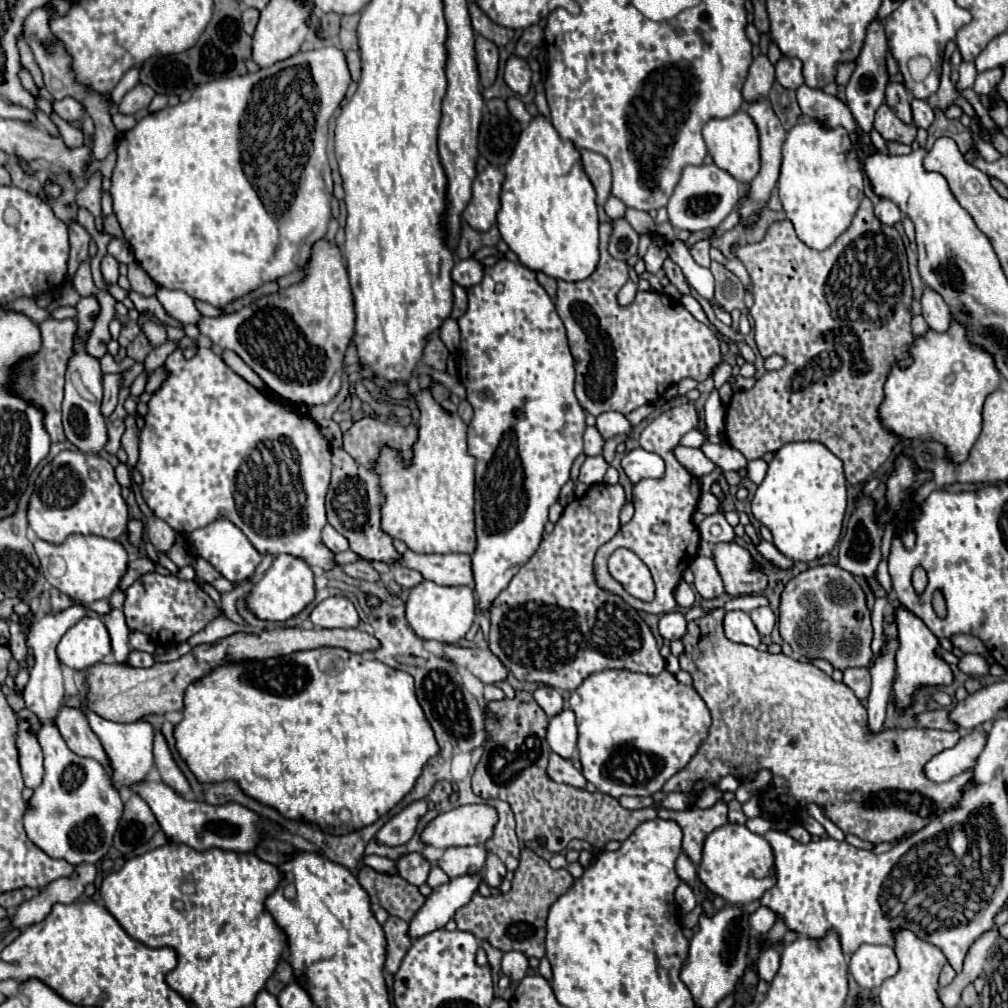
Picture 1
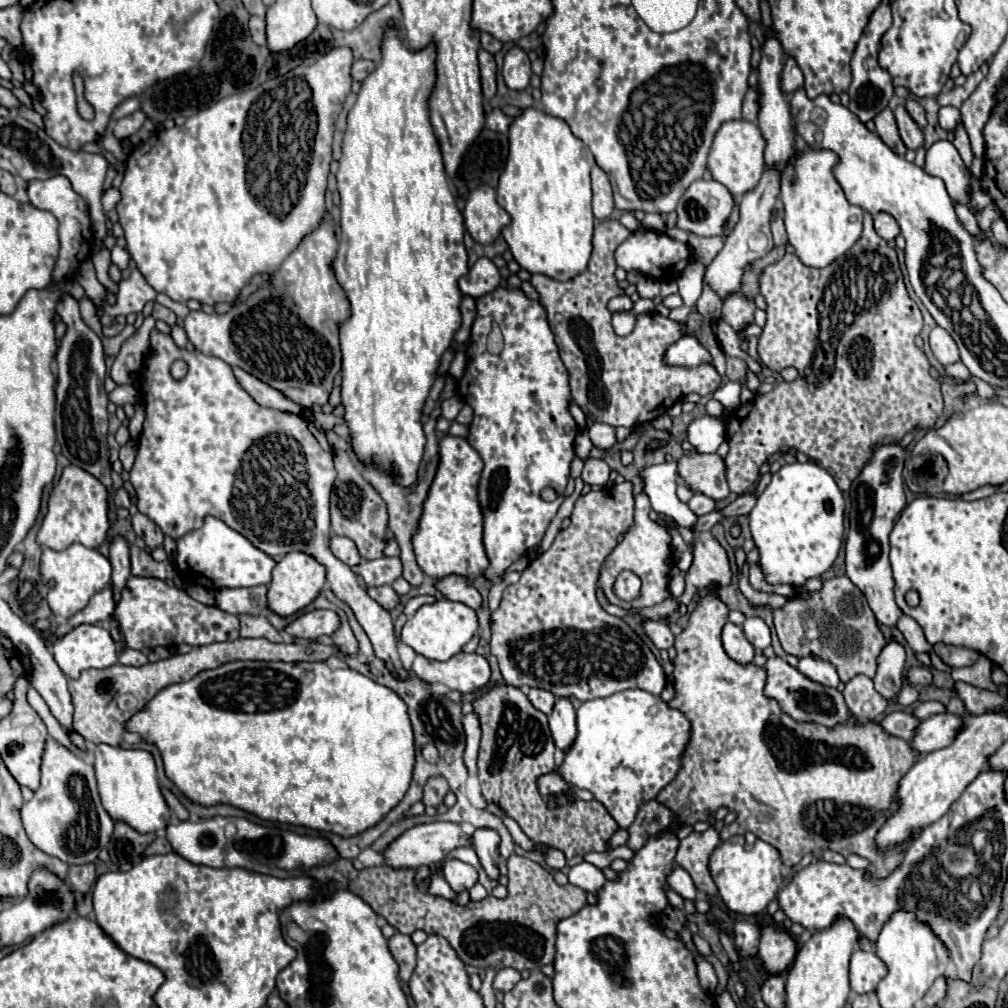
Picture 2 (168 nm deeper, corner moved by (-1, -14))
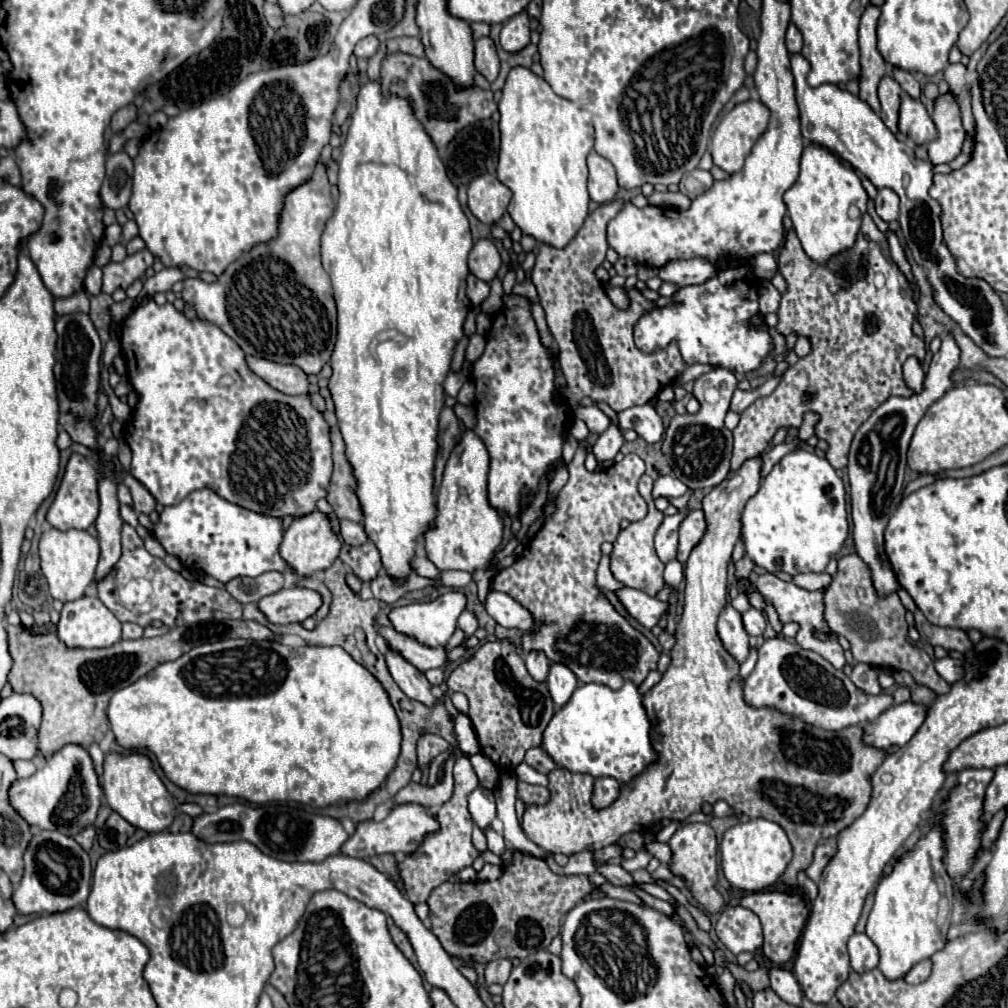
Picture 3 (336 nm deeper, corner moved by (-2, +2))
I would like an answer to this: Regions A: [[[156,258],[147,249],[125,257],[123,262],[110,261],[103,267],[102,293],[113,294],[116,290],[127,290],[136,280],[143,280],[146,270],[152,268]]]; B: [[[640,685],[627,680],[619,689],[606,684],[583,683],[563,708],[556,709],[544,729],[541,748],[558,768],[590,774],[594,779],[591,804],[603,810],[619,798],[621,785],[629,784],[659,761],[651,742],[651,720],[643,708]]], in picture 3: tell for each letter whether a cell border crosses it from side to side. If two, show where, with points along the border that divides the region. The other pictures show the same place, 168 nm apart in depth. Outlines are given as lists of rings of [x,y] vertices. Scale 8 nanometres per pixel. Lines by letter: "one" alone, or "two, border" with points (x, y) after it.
A: one
B: two, border (594, 779), (597, 777), (612, 777), (620, 785)

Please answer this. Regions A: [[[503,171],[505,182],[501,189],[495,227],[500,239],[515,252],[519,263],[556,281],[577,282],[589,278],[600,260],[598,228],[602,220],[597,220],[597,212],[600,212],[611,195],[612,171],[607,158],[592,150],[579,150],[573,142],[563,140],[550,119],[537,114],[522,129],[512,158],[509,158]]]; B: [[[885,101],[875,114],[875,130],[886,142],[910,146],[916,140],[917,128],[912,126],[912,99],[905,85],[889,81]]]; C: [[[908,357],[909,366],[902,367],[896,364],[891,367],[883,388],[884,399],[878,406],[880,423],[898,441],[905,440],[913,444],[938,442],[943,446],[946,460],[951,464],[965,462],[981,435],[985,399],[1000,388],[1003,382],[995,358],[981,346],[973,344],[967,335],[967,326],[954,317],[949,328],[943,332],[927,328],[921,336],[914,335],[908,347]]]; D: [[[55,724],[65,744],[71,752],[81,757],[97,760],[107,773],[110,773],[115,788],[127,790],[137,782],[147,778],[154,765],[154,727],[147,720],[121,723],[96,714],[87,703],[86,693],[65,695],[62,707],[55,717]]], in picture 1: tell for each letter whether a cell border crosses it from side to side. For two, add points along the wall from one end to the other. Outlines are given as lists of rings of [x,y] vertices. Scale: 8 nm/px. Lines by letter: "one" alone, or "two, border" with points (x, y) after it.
A: two, border (579, 150), (578, 154), (582, 170), (594, 189), (595, 203), (600, 208)
B: two, border (886, 103), (900, 119), (911, 124)
C: one
D: two, border (62, 705), (77, 708), (82, 712), (90, 729), (108, 756), (111, 766), (110, 773)

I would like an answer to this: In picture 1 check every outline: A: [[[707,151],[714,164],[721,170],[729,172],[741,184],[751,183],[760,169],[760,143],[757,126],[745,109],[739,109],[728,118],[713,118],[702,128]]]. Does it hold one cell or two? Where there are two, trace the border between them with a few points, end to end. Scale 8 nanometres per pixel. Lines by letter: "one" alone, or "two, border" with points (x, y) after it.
A: one

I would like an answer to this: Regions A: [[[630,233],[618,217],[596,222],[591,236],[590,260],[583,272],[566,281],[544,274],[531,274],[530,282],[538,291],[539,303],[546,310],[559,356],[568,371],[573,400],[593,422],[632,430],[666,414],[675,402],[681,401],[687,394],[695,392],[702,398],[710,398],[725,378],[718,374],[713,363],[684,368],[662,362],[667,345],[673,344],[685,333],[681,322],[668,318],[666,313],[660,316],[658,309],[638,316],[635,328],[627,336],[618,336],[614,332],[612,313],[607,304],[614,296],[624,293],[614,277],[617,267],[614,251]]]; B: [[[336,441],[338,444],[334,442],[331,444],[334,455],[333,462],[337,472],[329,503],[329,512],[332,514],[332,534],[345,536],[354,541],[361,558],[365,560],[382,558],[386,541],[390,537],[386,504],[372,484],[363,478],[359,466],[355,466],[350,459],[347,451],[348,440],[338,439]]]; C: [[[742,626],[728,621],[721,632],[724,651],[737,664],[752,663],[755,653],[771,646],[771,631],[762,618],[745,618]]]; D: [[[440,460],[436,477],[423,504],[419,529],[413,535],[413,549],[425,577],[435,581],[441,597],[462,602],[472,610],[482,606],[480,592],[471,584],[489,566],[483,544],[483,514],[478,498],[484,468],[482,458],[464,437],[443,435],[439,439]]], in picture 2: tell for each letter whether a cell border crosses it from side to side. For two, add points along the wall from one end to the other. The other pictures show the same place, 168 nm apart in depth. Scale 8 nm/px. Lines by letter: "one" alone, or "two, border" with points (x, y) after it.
A: one
B: one
C: two, border (741, 626), (743, 636), (756, 651)
D: two, border (435, 581), (450, 574), (466, 577), (470, 581)

